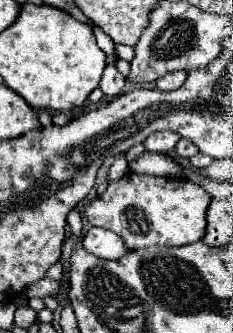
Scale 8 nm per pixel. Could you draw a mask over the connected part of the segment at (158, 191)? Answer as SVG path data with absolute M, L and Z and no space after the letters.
M127 172L123 178L109 182L107 190L85 208L85 216L93 226L121 236L129 250L145 246L187 246L203 240L209 202L209 194L199 184Z

